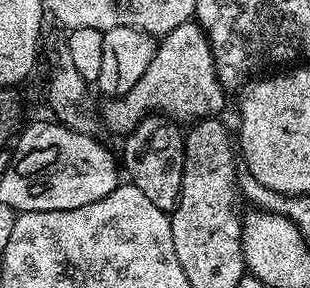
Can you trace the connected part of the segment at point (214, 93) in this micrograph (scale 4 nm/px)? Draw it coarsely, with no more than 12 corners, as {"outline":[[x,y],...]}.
{"outline":[[194,20],[164,33],[153,63],[101,125],[219,117],[228,94]]}

